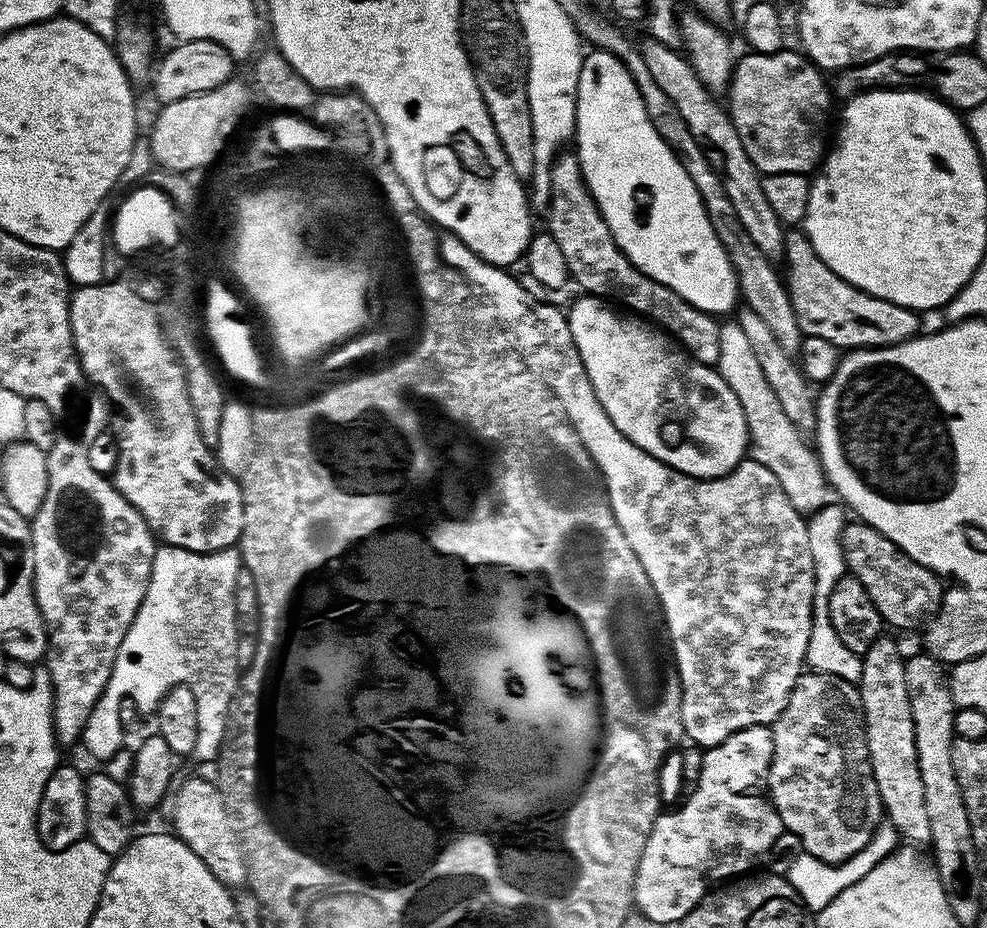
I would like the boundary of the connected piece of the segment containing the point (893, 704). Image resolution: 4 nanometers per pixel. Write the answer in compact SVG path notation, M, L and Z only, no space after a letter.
M881 634L862 657L862 678L858 687L872 773L880 791L883 811L909 845L921 846L930 841L930 818L926 818L926 794L922 794L922 774L918 774L914 718L910 714L910 698L906 690L905 659L905 653L900 653L899 646L888 634Z

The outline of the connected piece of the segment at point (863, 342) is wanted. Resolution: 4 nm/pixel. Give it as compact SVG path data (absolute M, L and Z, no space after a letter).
M792 230L785 235L783 259L788 259L786 287L788 297L804 336L826 338L838 350L854 348L885 348L912 339L921 331L915 311L889 300L872 296L846 282L814 250L803 231Z

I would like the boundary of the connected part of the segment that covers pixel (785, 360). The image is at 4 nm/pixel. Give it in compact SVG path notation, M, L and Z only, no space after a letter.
M744 306L739 309L739 312L738 323L742 334L746 334L746 339L750 341L754 358L758 358L758 367L762 369L766 382L770 382L770 390L774 390L774 398L778 398L786 418L790 418L790 422L800 431L801 436L811 437L816 431L816 401L813 385L801 372L799 363L793 355L782 350L778 338L774 338L773 332L770 331L770 326L766 326L766 322L762 322L762 318L754 314L754 310Z

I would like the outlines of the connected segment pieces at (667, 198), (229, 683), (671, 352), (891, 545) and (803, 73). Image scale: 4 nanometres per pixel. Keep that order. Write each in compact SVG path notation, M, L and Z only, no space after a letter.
M592 50L585 55L582 66L580 67L580 81L578 82L578 90L576 91L575 142L577 144L577 157L575 156L575 159L578 161L580 173L584 176L584 185L588 187L588 193L591 194L592 200L598 206L598 210L610 230L613 242L615 242L617 248L624 251L626 258L630 258L632 265L638 270L645 272L650 279L662 282L662 286L666 286L670 290L677 292L683 300L690 302L698 310L709 314L721 314L720 312L730 311L732 307L735 309L738 304L736 272L732 269L732 263L722 246L722 242L718 242L718 234L714 234L714 226L710 226L710 218L706 214L702 198L698 194L694 182L690 182L690 174L686 174L686 170L682 170L682 162L678 162L678 158L672 153L672 147L662 139L658 134L658 130L654 130L654 126L646 114L646 106L638 94L638 86L634 82L634 78L630 78L630 70L626 70L624 63L614 54Z
M171 546L157 547L146 596L142 598L142 602L138 606L138 614L134 618L130 630L126 630L126 634L122 638L122 646L114 658L114 666L112 667L112 673L110 674L110 680L106 686L106 690L100 695L100 700L94 706L94 710L90 710L90 718L86 718L82 745L84 744L85 750L94 759L108 760L119 750L120 731L122 731L122 725L119 721L120 706L125 703L126 698L135 704L137 713L155 713L159 709L160 699L178 684L184 684L188 687L198 702L198 742L196 743L194 753L195 759L215 761L219 757L220 750L224 747L224 741L228 731L228 710L232 707L232 697L236 695L236 689L238 687L238 668L236 672L236 579L240 576L240 568L242 572L242 556L239 551L236 551L237 549L235 547L223 548L220 552L191 552L185 548L174 548Z
M584 294L581 297L581 300L574 301L572 309L567 309L566 312L568 325L570 326L570 334L574 338L574 346L578 350L578 354L582 358L582 366L594 386L594 394L598 398L600 405L606 410L610 422L614 422L614 426L618 426L618 430L627 440L634 442L639 448L646 450L654 458L658 458L662 463L668 464L674 470L684 472L687 476L697 476L703 480L713 480L716 476L724 476L728 472L735 470L741 460L745 459L746 453L750 448L748 427L746 426L746 416L742 414L742 404L738 402L738 394L734 394L734 390L730 390L730 386L721 378L719 371L715 367L707 364L697 364L676 343L673 337L669 336L667 332L661 330L657 325L649 322L647 319L641 318L636 314L623 316L622 313L615 312L615 310L620 311L615 307L605 306L602 303L601 297L591 294Z
M863 522L845 523L840 535L844 551L844 567L862 586L874 602L881 621L892 628L919 629L940 607L942 580L926 566L914 562L890 538Z
M783 48L777 52L766 54L747 52L737 59L729 80L728 112L732 117L732 125L738 130L738 138L742 138L742 146L746 154L750 154L750 162L764 176L770 174L812 174L819 169L825 155L824 131L828 128L828 110L832 94L823 78L825 76L801 51L796 52Z

